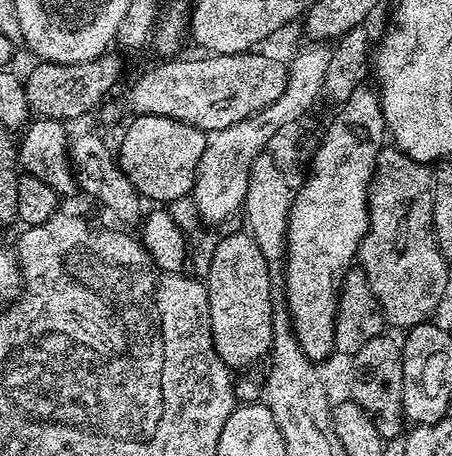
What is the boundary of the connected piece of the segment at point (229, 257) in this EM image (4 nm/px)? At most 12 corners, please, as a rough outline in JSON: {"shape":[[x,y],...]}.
{"shape":[[248,232],[209,257],[213,346],[230,370],[273,348],[273,281]]}

